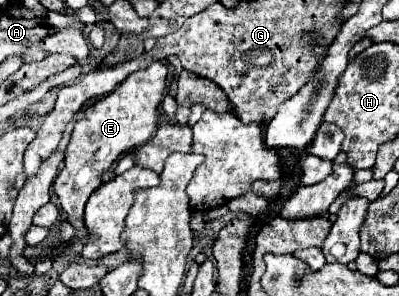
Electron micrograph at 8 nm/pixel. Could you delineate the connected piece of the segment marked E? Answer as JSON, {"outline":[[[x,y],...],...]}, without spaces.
{"outline":[[[153,61],[147,69],[131,73],[117,89],[83,109],[83,117],[75,121],[71,143],[65,155],[65,167],[55,179],[55,193],[61,201],[61,209],[67,213],[67,221],[77,229],[77,237],[85,237],[83,209],[89,195],[103,183],[103,173],[113,167],[119,155],[143,145],[153,133],[159,121],[159,105],[165,95],[167,67],[161,61]]]}

